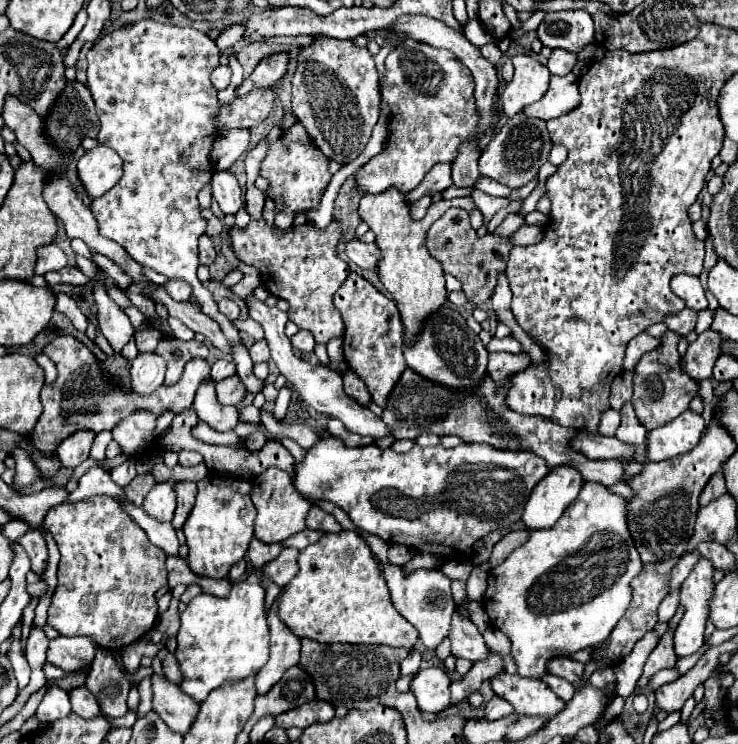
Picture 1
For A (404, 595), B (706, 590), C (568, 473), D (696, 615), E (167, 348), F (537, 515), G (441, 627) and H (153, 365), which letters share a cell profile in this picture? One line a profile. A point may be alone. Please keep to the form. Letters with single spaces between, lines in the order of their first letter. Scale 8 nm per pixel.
A G
B D
C F
E
H

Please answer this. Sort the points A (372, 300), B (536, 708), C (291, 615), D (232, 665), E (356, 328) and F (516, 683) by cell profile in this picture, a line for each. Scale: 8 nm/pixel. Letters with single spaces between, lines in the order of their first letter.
A E
B F
C
D

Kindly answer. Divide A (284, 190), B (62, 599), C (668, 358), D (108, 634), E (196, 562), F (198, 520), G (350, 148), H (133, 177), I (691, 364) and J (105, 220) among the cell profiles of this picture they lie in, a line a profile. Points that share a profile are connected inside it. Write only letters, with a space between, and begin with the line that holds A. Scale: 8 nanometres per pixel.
A
B D
C
E F
G
H J
I

